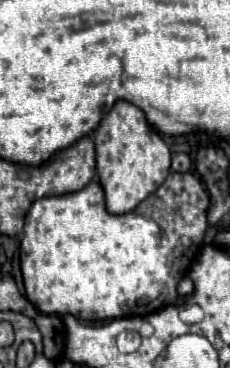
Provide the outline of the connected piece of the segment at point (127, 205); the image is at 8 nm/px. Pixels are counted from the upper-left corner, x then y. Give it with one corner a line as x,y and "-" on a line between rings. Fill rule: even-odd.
115,102
113,110
101,120
93,132
97,148
97,172
105,190
107,210
111,214
127,214
151,192
155,192
171,170
171,150
155,128
149,126
145,114
131,102

